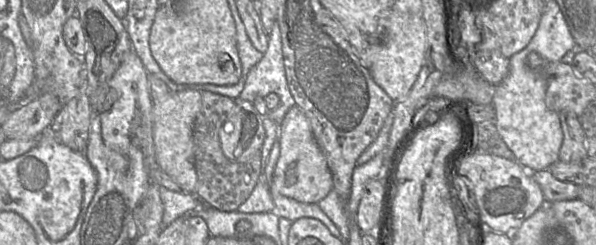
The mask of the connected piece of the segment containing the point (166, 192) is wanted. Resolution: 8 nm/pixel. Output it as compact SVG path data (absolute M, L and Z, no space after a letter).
M165 187L160 188L160 198L164 207L162 217L163 228L179 217L188 216L191 212L204 208L205 205L195 194L171 191Z

